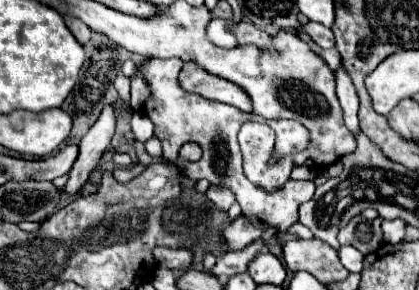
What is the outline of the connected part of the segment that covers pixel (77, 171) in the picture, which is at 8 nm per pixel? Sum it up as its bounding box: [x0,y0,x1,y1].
[63,107,115,195]

